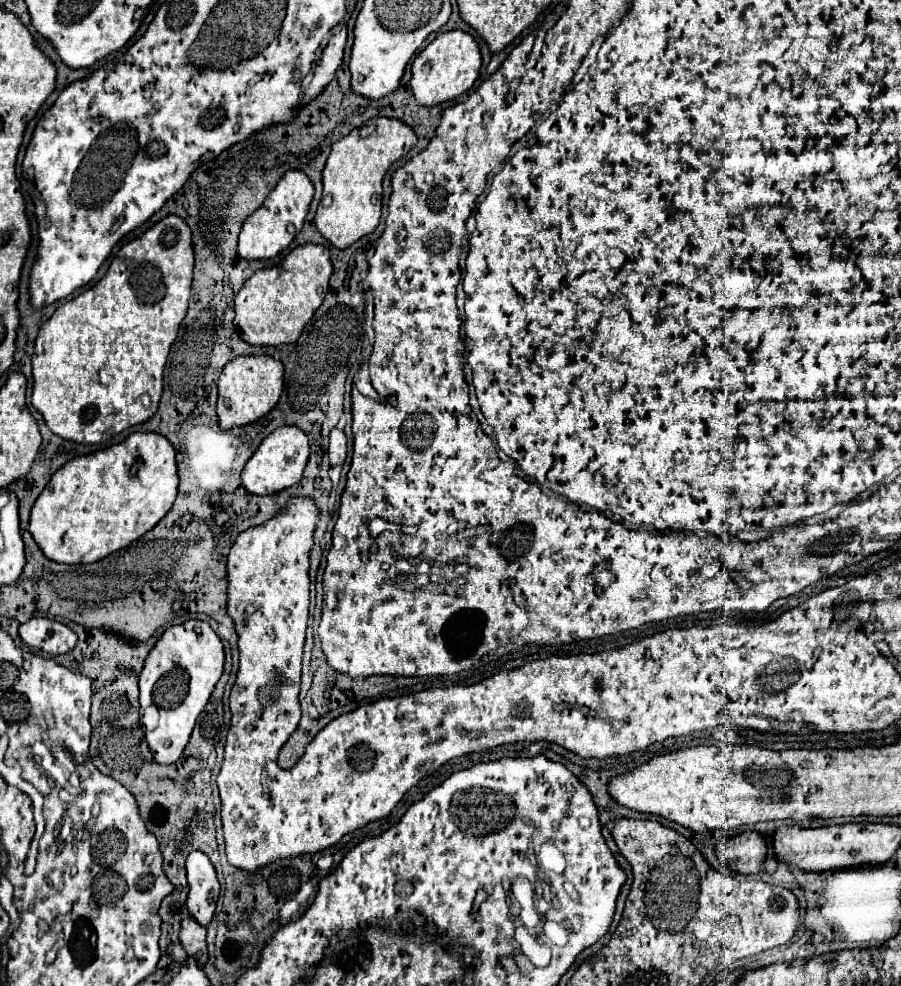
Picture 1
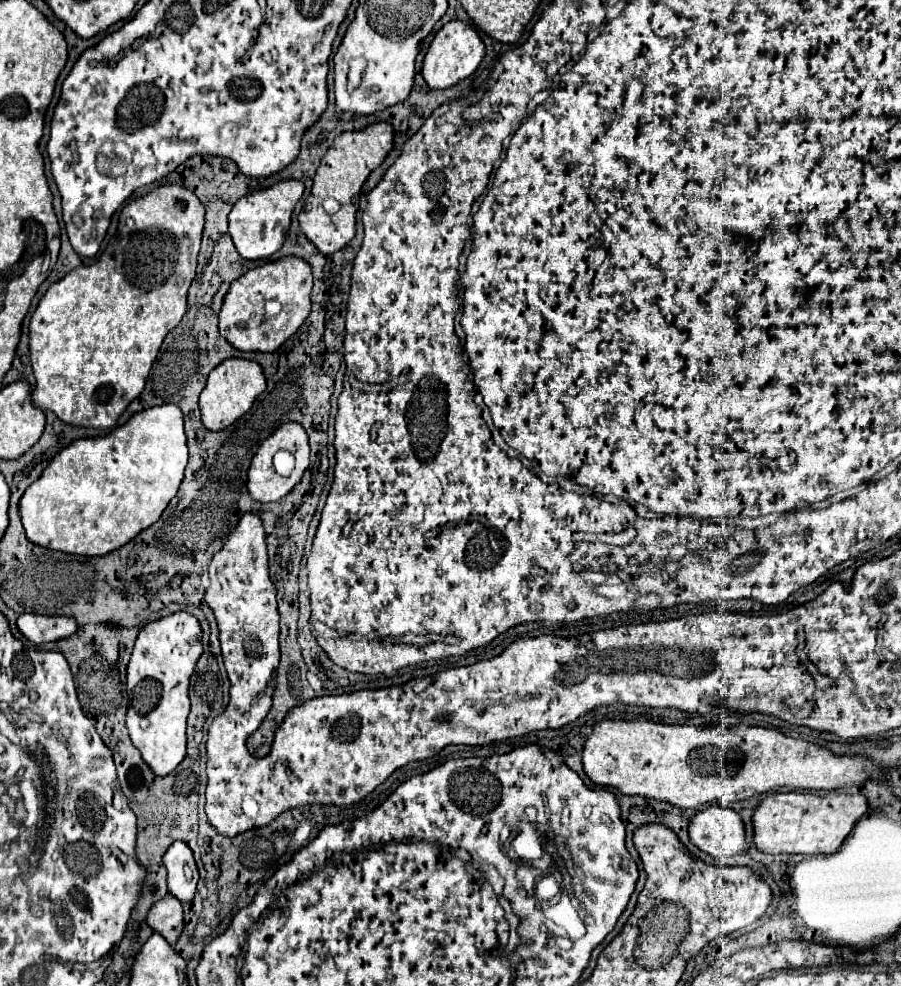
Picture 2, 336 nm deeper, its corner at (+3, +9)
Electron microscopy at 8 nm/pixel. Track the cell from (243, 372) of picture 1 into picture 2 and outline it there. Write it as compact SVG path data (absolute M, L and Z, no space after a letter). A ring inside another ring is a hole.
M225 359L209 373L207 385L199 395L203 425L213 431L221 431L221 429L233 425L239 417L243 417L251 409L253 401L263 391L265 391L265 375L263 375L263 367L257 361Z

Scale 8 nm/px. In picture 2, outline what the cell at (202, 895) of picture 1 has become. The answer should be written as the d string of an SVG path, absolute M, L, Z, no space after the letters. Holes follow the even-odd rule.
M175 841L163 855L163 863L167 867L169 893L173 893L181 903L189 903L199 881L199 869L193 859L193 851L187 843Z

